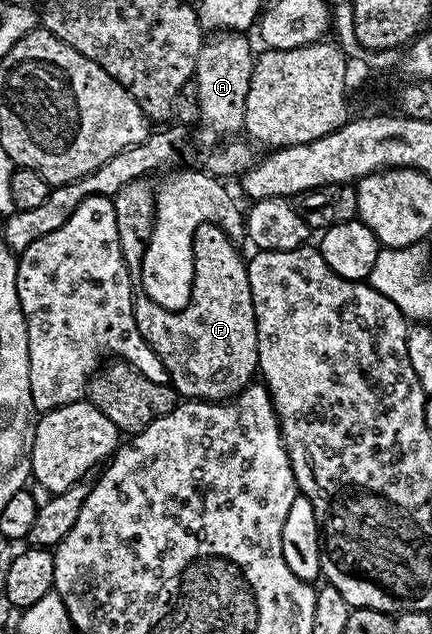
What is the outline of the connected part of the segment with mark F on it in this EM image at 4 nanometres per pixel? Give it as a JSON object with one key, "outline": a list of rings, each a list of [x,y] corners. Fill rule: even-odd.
{"outline":[[[200,222],[194,227],[195,243],[192,244],[191,250],[189,246],[189,254],[195,257],[195,278],[190,279],[190,298],[188,306],[181,308],[180,311],[167,311],[163,307],[159,307],[146,295],[143,289],[136,289],[133,294],[133,305],[135,308],[135,323],[141,332],[141,336],[149,344],[149,348],[153,348],[153,352],[157,352],[157,356],[161,360],[161,364],[165,364],[167,376],[170,385],[175,387],[176,395],[182,396],[187,400],[202,400],[204,402],[225,402],[234,399],[247,386],[252,385],[253,379],[256,377],[259,369],[259,353],[257,352],[257,324],[255,323],[255,313],[253,312],[253,296],[249,288],[249,276],[247,275],[247,262],[245,258],[239,255],[240,247],[231,241],[231,237],[223,231],[219,226],[215,226],[211,222]]]}

